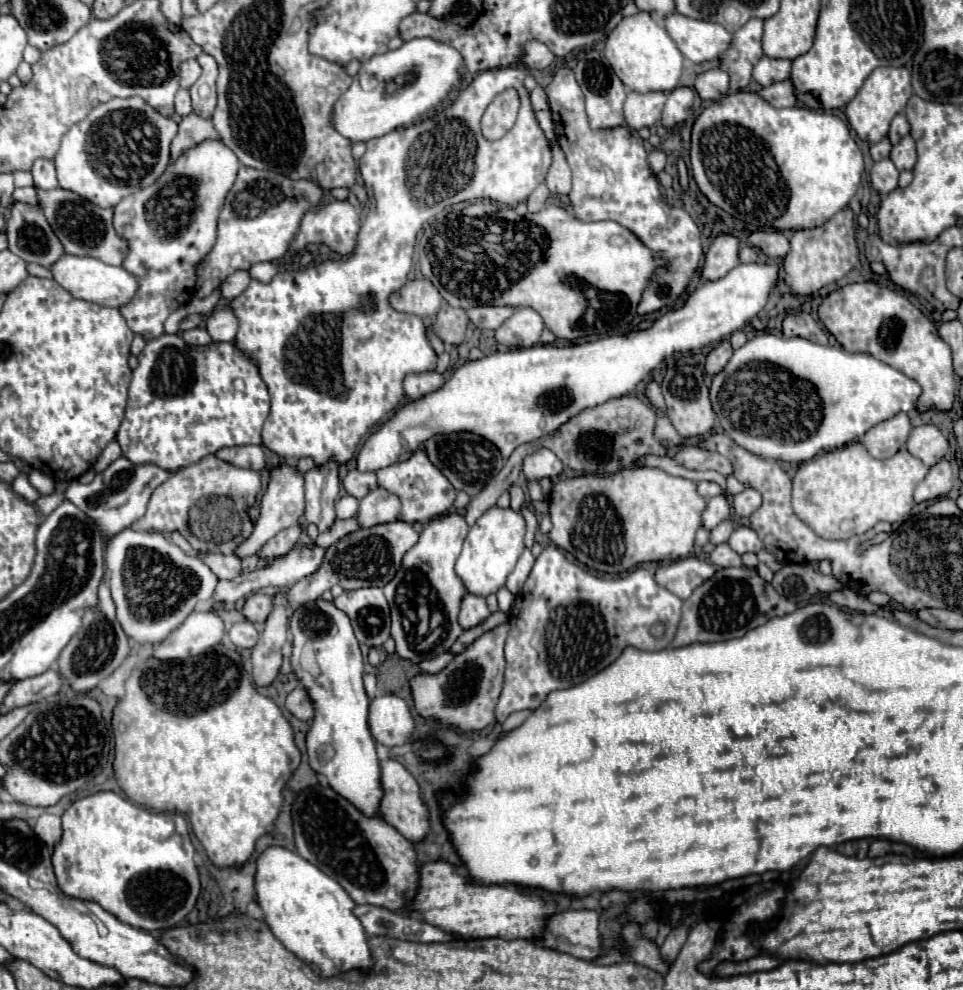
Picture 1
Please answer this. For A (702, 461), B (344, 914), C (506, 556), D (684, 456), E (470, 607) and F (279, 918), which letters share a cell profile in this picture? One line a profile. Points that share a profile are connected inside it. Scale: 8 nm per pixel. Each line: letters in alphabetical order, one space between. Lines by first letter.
A D
B F
C
E

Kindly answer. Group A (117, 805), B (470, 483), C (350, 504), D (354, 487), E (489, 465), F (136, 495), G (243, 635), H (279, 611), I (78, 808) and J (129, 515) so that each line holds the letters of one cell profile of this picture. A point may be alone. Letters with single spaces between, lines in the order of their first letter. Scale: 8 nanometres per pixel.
A I
B E
C
D
F J
G
H

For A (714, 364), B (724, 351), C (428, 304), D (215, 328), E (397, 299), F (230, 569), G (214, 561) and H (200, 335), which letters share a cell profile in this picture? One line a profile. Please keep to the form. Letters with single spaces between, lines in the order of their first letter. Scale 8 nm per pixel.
A B
C E
D
F G
H

